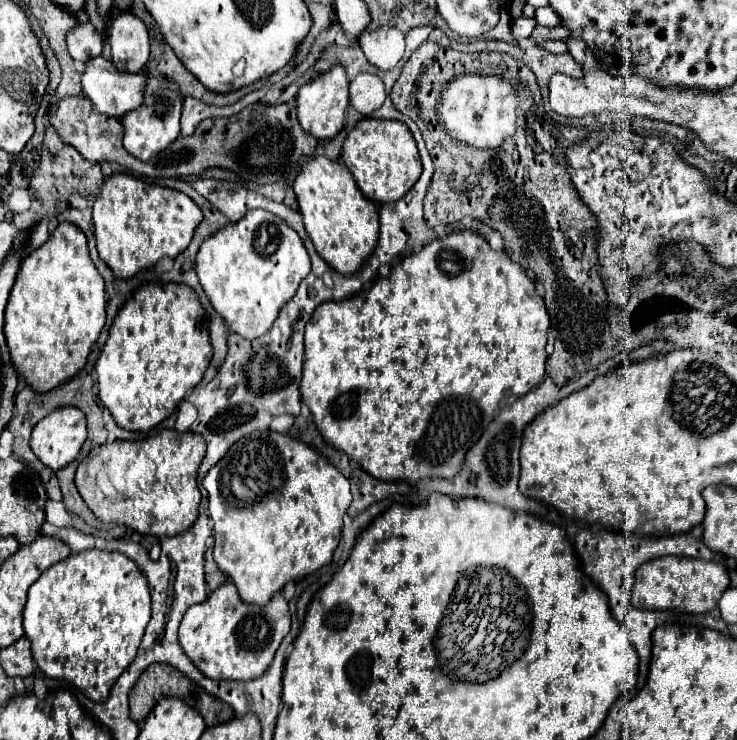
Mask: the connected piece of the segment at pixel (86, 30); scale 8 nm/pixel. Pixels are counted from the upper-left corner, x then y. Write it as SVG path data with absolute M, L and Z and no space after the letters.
M79 24L75 30L71 30L71 34L67 34L67 46L75 60L87 62L101 54L103 34L93 24Z

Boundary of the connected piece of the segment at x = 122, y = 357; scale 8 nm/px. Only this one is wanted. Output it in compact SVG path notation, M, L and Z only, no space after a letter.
M175 282L145 284L119 310L95 370L99 400L105 404L105 408L111 412L111 416L121 428L133 432L149 432L153 426L171 416L177 404L185 398L185 394L201 382L213 354L207 326L209 318L203 306L199 304L197 294L189 286Z

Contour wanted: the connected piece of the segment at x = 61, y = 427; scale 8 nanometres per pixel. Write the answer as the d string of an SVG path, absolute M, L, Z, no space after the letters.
M65 406L43 418L31 434L31 450L51 470L71 464L87 438L87 420L79 408Z

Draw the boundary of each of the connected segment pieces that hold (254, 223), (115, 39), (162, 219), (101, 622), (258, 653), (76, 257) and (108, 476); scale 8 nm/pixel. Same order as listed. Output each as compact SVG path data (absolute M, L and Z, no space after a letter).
M249 210L239 222L227 224L223 230L215 232L199 246L195 270L203 292L207 294L215 312L225 320L229 330L243 338L257 338L271 328L283 304L295 296L301 280L309 272L309 266L309 254L299 234L291 226L267 210Z
M117 12L111 18L109 30L107 30L107 42L111 44L111 54L113 54L113 62L115 62L117 70L123 70L123 72L129 72L129 74L137 74L137 72L141 72L141 68L149 60L147 26L143 24L143 20L139 20L137 16L133 16L129 12Z
M131 174L109 176L93 202L97 252L117 278L131 278L165 256L175 258L181 254L201 220L199 206L187 194L157 184L149 186Z
M83 550L47 568L31 586L23 610L25 636L31 640L33 658L41 672L55 680L75 684L87 698L105 702L115 680L131 664L151 618L151 594L139 566L123 552Z
M225 582L221 584L213 594L207 596L205 602L193 604L187 608L183 614L181 626L179 626L179 644L183 652L191 658L191 662L207 676L213 680L255 680L267 672L267 668L273 662L273 656L281 644L281 640L289 634L291 628L291 612L287 606L287 600L283 594L275 594L269 604L259 606L259 604L247 604L239 598L235 584Z
M61 222L51 238L23 260L11 288L5 338L15 372L35 392L53 390L77 376L105 326L105 304L105 282L89 258L85 234Z
M159 430L145 440L115 440L91 450L77 466L75 484L99 520L133 528L145 536L175 536L197 520L201 500L197 470L205 448L201 434L177 430Z

